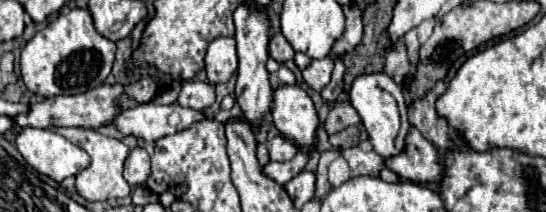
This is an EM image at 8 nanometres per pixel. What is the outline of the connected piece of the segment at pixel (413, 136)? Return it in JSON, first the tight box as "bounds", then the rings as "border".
{"bounds":[384,127,442,183],"border":[[[410,127],[406,135],[404,151],[384,159],[384,163],[396,175],[408,181],[436,183],[442,177],[440,151],[428,139],[424,139],[416,127]]]}

